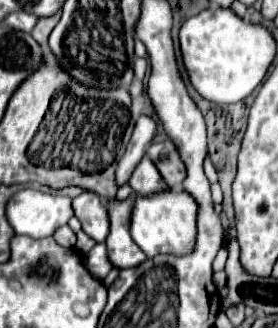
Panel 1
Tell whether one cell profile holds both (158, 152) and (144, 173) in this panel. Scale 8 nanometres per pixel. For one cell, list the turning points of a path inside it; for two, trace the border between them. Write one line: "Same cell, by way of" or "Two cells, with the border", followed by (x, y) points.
Two cells, with the border (146, 156), (148, 156), (151, 159), (151, 162), (157, 167), (157, 170), (160, 172), (161, 178), (164, 178), (165, 184), (168, 184), (171, 188)

